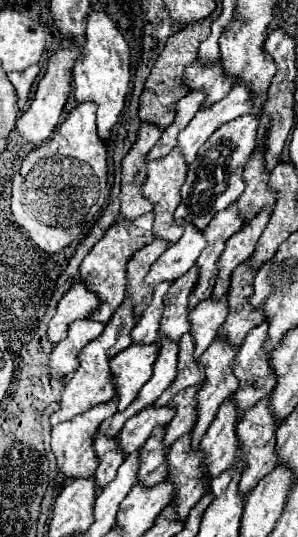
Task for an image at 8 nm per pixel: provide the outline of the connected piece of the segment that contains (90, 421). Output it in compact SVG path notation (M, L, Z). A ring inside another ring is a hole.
M115 399L107 401L99 407L93 407L91 411L81 413L51 429L51 451L57 459L57 469L65 479L87 479L95 473L97 459L95 459L95 451L91 451L91 443L95 439L95 431L99 427L99 423L111 415L115 415Z

